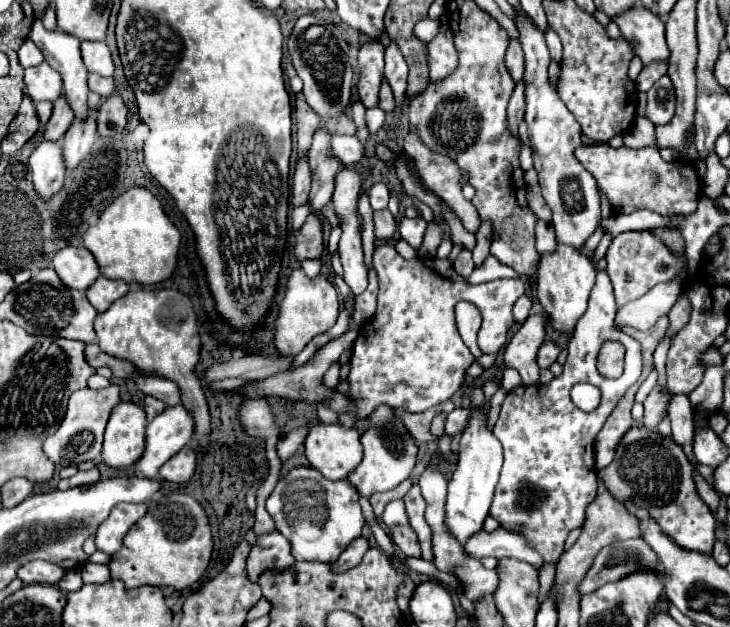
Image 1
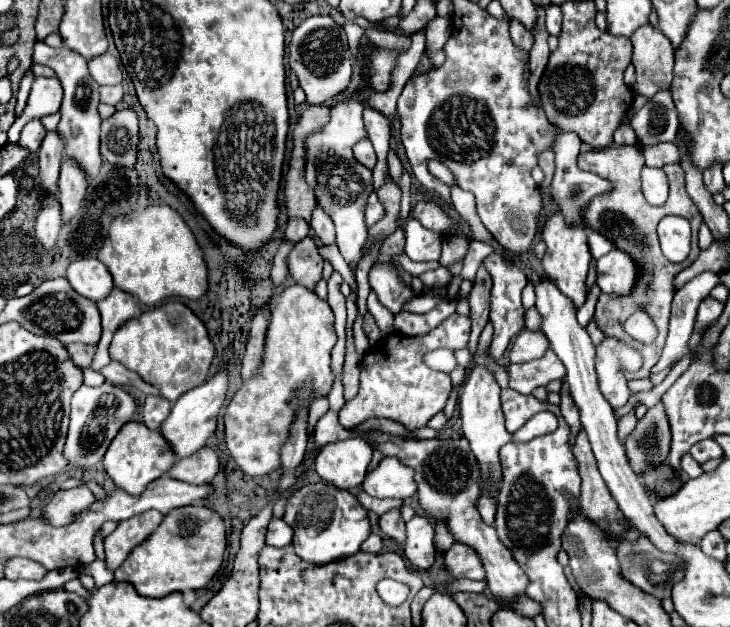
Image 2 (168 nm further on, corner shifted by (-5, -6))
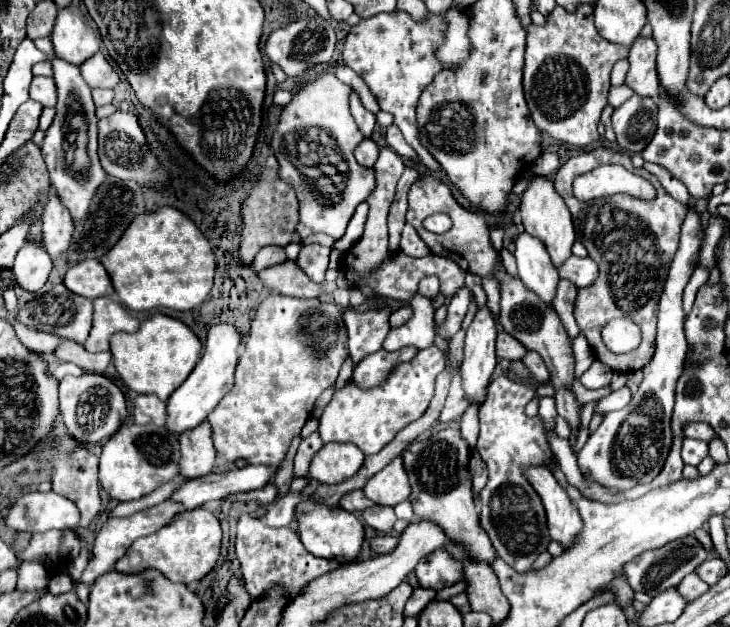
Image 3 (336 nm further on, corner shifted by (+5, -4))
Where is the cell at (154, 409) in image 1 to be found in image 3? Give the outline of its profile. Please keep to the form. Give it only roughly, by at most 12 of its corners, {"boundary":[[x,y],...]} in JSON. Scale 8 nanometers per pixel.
{"boundary":[[139,394],[135,424],[165,424],[165,402]]}

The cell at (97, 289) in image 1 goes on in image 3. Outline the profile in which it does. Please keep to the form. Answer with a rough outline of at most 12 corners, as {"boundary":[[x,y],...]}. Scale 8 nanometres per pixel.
{"boundary":[[111,296],[95,298],[89,352],[109,350],[115,332],[135,332],[139,320]]}

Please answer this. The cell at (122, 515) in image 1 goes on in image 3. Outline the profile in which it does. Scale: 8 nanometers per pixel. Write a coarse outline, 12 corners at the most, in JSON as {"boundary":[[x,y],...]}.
{"boundary":[[161,502],[97,532],[81,582],[113,570],[137,538],[163,528],[181,506]]}

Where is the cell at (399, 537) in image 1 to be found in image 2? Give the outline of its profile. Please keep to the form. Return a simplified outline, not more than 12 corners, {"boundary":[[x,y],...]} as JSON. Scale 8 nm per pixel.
{"boundary":[[399,510],[379,518],[379,528],[397,544],[405,540],[405,522]]}

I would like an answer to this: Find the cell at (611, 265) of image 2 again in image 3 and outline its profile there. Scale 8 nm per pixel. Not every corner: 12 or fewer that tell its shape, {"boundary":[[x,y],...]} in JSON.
{"boundary":[[571,256],[559,276],[579,288],[597,280],[593,258]]}

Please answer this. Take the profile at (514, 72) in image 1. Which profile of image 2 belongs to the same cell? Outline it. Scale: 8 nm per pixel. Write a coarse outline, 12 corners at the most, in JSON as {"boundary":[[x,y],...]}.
{"boundary":[[511,20],[511,38],[519,48],[533,44],[529,32],[519,20]]}

